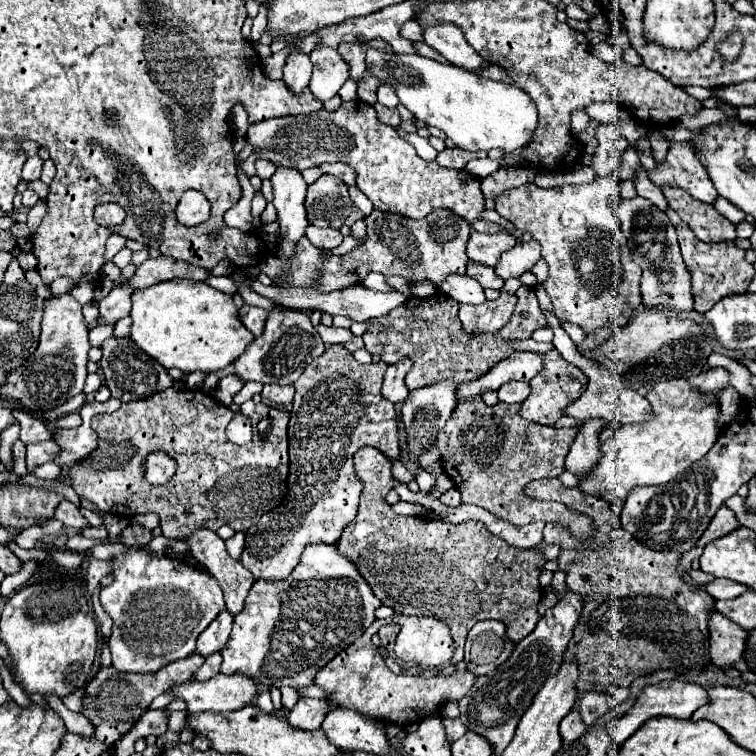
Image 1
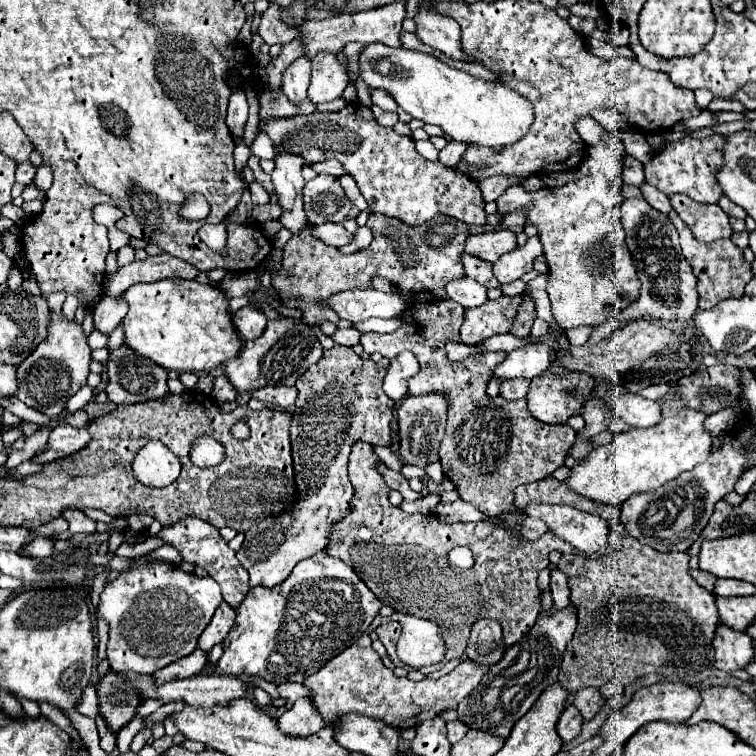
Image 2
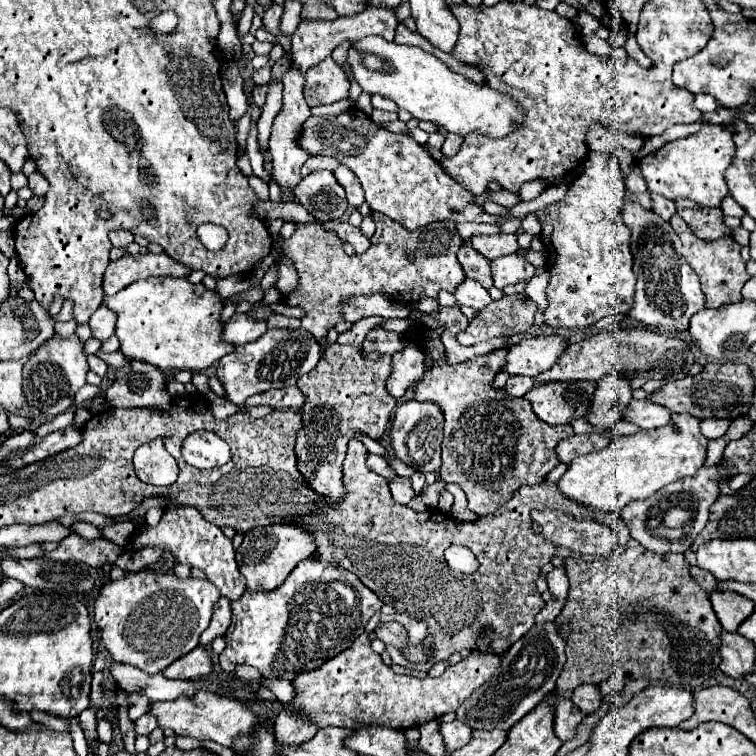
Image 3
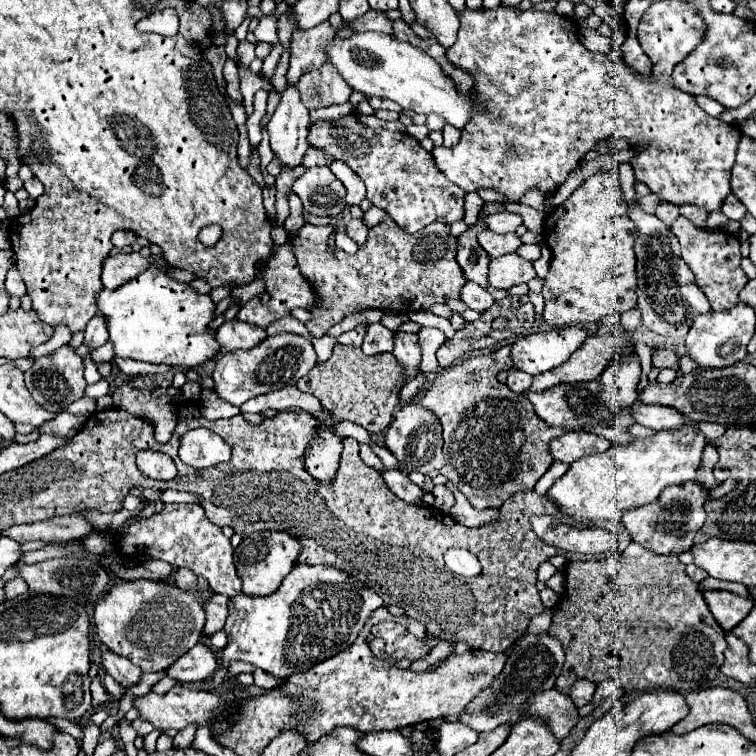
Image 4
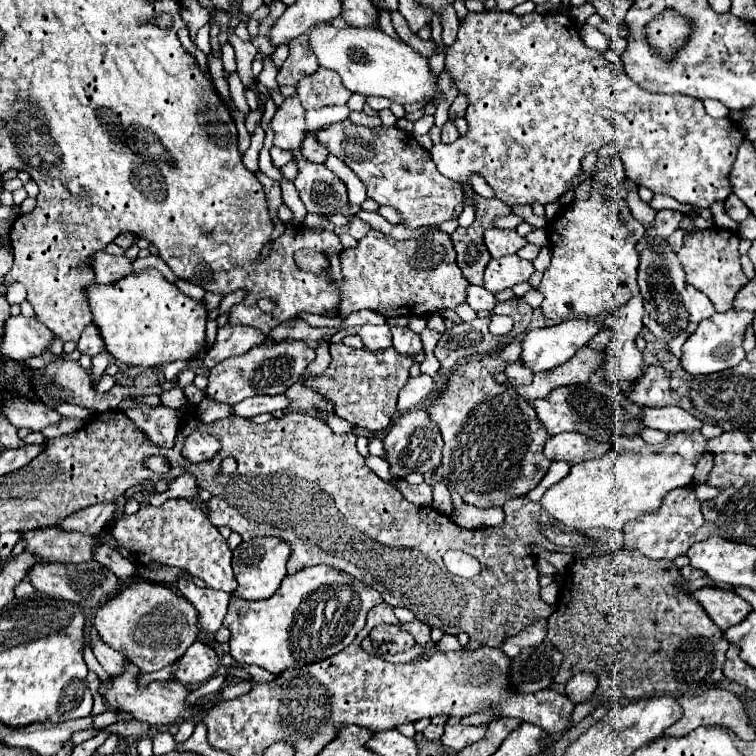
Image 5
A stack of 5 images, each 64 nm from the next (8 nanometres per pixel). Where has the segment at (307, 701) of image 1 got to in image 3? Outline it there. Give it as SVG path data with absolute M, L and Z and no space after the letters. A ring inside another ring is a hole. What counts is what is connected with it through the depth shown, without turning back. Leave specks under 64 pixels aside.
M282 712L278 718L276 718L276 728L274 728L274 734L276 734L276 748L282 748L282 746L292 746L292 744L302 744L302 742L308 742L314 734L316 734L316 726L296 714L288 714L288 712Z

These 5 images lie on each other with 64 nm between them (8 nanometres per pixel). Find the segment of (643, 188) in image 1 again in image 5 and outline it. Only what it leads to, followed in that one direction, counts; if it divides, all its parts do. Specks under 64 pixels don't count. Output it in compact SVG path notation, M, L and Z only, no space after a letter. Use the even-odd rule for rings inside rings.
M660 210L656 214L656 222L652 228L646 230L646 236L654 236L654 238L668 238L674 230L680 228L680 222L682 222L684 214L682 212L676 212L676 210Z

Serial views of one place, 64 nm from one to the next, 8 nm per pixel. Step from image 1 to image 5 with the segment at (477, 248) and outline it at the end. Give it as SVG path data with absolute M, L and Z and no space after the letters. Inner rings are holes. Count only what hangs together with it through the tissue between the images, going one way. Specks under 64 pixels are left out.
M488 228L484 234L484 244L492 258L502 258L508 254L516 254L520 248L528 244L524 236L520 236L516 230L504 230L504 228Z

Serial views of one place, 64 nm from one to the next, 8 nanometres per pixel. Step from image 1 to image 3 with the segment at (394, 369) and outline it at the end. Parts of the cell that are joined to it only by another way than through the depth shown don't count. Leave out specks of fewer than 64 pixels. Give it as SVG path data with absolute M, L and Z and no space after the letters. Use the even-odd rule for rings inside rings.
M404 340L404 350L392 356L392 376L388 378L388 390L394 398L402 398L410 384L420 380L424 374L424 352L414 340Z

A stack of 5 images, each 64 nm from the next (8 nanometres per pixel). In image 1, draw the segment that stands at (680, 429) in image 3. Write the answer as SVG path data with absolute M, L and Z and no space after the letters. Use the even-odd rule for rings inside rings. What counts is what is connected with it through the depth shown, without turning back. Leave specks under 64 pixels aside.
M684 378L654 384L654 388L648 392L646 398L650 400L650 404L654 408L654 420L648 424L630 424L630 426L626 424L614 434L612 440L602 444L600 446L602 456L600 456L598 464L586 476L582 476L578 482L578 488L582 492L592 494L592 496L616 492L622 500L626 500L628 492L636 486L658 486L658 484L666 484L668 480L674 480L678 474L688 470L694 462L704 458L708 454L708 450L714 446L714 442L718 440L718 428L716 428L718 404L706 402L704 398L712 398L712 396L704 396L704 392L696 392L694 388L688 386L688 382Z

